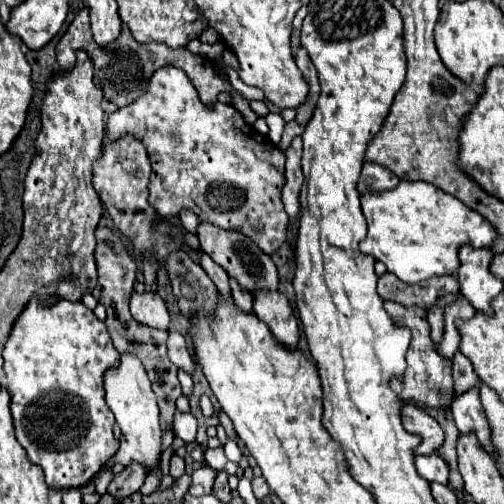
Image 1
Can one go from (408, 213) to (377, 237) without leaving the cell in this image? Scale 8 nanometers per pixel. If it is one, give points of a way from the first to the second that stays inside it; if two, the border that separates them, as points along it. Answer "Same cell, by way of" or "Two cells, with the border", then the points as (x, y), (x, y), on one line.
Same cell, by way of (412, 223), (392, 222)

